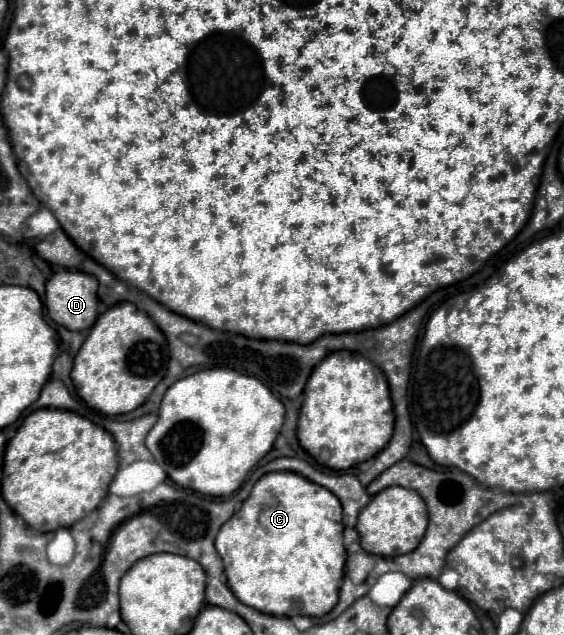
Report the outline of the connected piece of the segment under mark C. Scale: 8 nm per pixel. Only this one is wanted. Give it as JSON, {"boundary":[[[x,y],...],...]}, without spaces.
{"boundary":[[[269,472],[257,480],[241,510],[225,522],[217,534],[215,548],[223,558],[227,584],[235,598],[261,614],[273,616],[325,616],[337,604],[343,566],[347,560],[343,544],[343,510],[339,498],[327,488],[295,472]]]}

